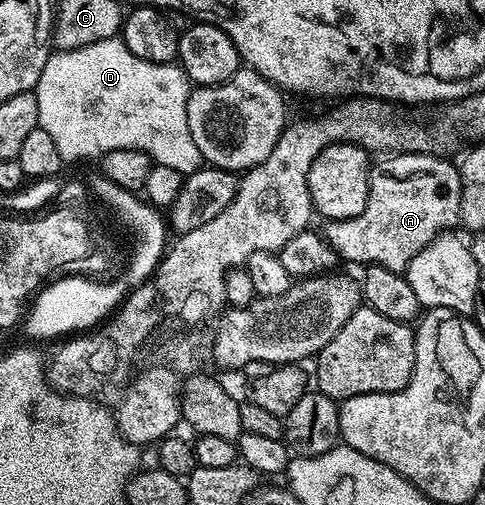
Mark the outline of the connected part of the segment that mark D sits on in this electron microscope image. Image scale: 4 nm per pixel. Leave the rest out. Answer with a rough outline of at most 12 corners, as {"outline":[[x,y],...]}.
{"outline":[[122,36],[52,52],[33,92],[64,162],[136,149],[186,175],[182,65]]}

